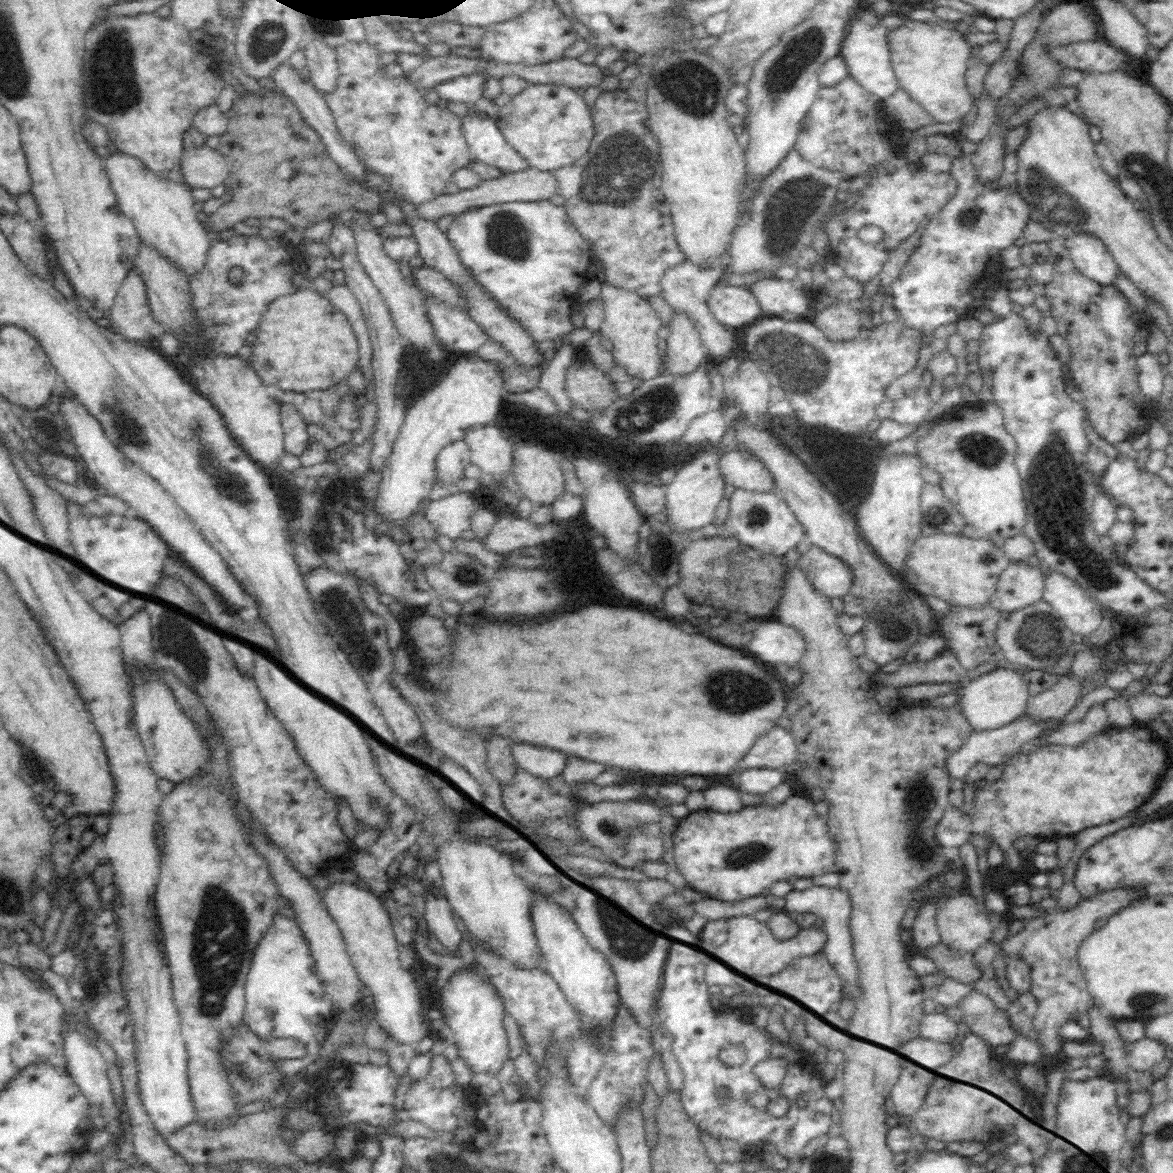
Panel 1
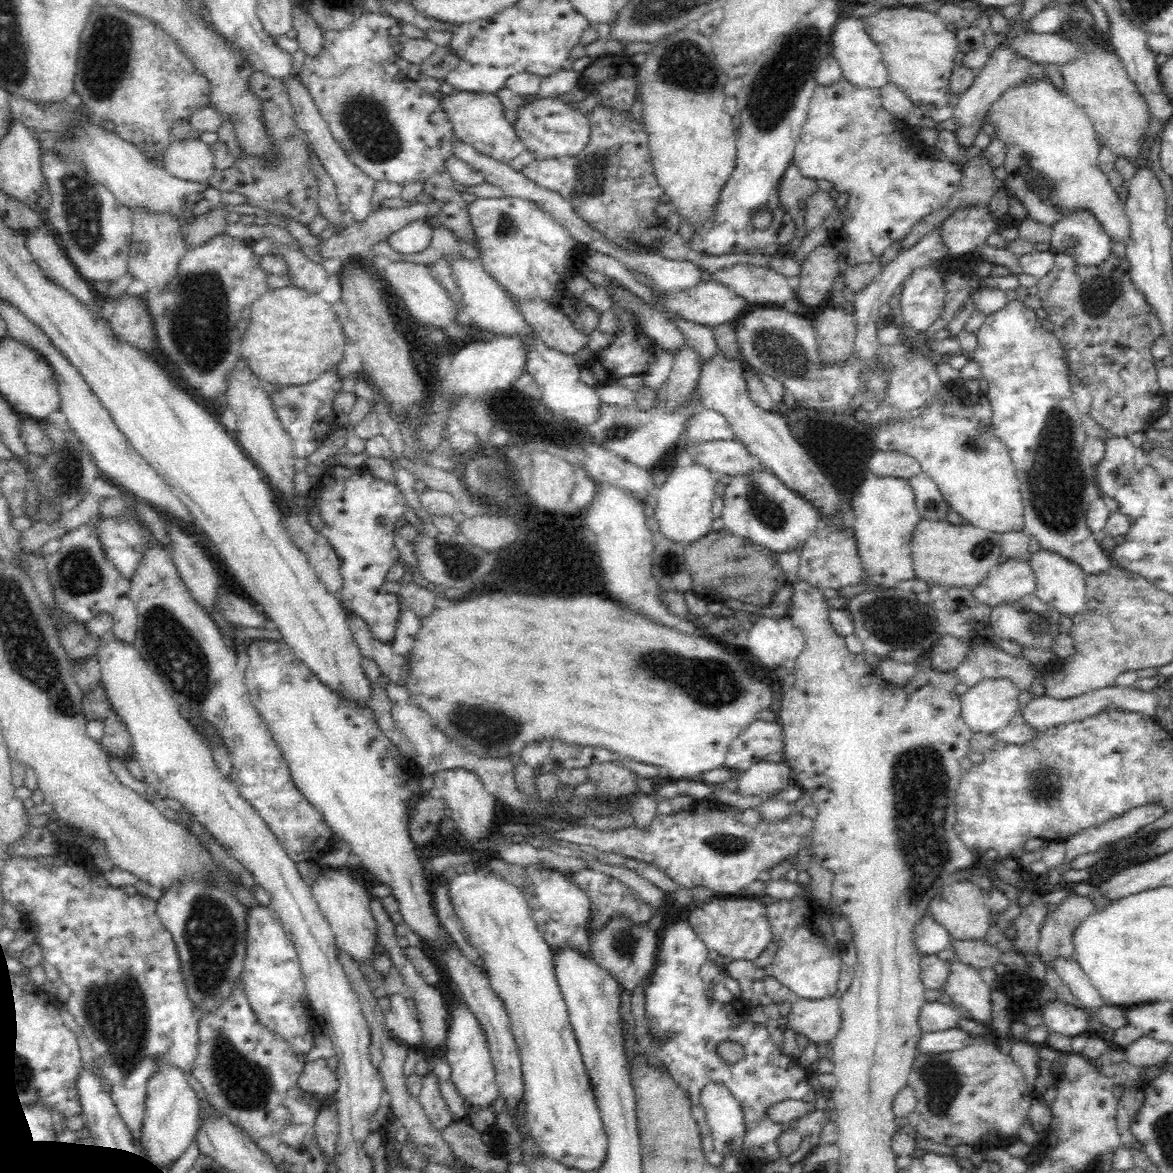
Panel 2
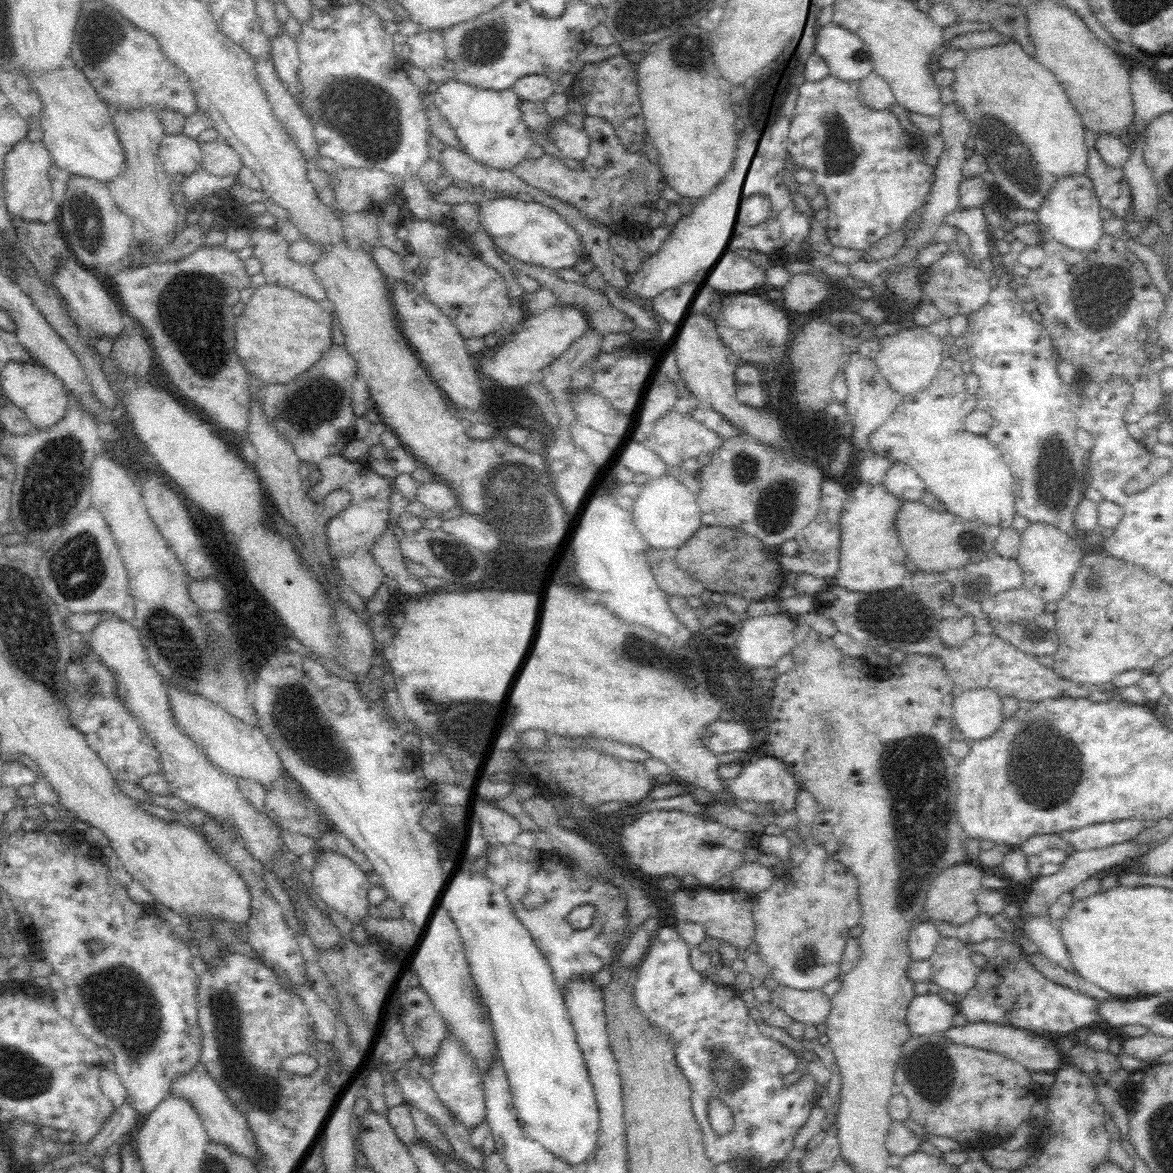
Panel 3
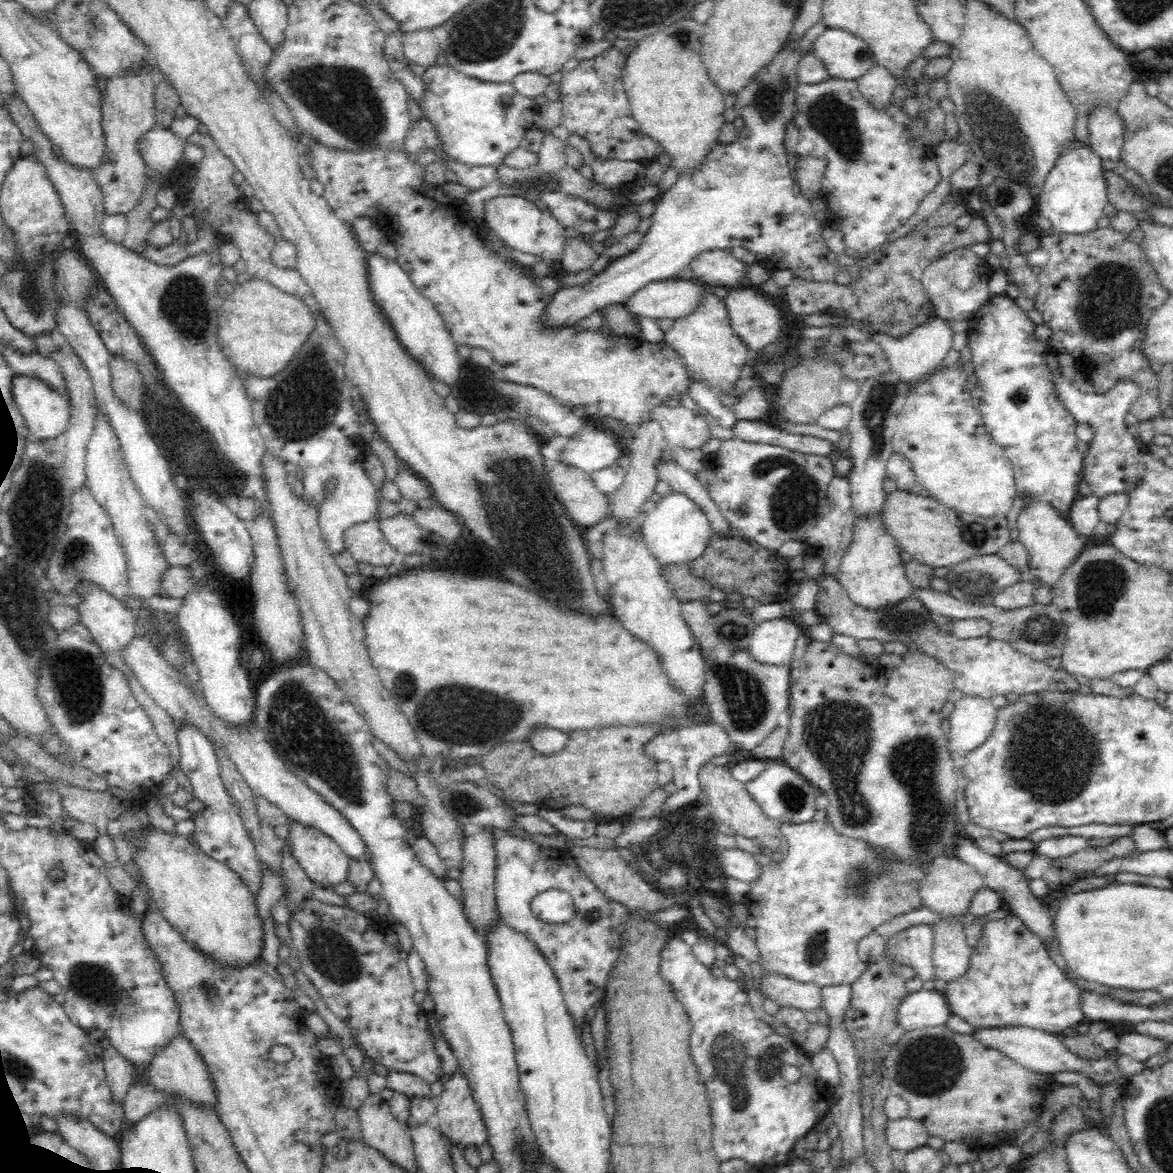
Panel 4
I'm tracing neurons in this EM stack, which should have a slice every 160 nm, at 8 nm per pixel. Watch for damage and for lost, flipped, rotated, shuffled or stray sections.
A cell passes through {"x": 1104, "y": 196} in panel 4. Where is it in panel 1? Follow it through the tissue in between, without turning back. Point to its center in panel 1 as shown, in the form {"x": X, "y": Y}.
{"x": 1093, "y": 259}

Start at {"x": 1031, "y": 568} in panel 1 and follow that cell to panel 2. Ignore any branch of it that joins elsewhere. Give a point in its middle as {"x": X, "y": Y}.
{"x": 1012, "y": 579}

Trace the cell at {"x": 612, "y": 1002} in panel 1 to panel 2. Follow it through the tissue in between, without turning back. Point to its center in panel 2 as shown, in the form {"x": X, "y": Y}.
{"x": 593, "y": 997}

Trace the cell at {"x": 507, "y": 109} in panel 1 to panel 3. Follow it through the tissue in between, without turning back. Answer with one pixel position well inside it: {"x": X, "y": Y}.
{"x": 573, "y": 142}

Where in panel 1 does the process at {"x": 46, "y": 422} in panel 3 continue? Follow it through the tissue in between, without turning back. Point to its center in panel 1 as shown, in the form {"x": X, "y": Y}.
{"x": 16, "y": 365}

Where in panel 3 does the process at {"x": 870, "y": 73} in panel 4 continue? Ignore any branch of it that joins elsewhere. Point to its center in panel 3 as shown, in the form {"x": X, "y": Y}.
{"x": 874, "y": 92}

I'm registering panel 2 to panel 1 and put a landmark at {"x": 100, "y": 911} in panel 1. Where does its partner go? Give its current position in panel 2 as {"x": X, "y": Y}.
{"x": 96, "y": 917}

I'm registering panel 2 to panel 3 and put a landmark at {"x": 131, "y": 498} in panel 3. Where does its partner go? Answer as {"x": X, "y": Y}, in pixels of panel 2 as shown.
{"x": 129, "y": 497}

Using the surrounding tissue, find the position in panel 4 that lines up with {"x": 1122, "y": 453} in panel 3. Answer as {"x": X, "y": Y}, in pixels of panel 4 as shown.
{"x": 1126, "y": 455}

